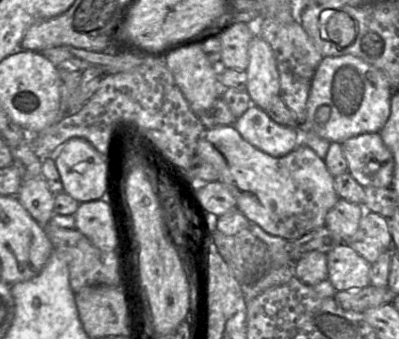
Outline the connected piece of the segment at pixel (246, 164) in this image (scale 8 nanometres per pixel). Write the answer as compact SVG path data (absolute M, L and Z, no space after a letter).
M233 125L205 129L198 139L196 155L210 163L236 200L236 208L252 224L264 231L295 241L314 229L325 226L329 210L339 196L334 177L324 160L300 143L283 157L272 157L245 141Z

